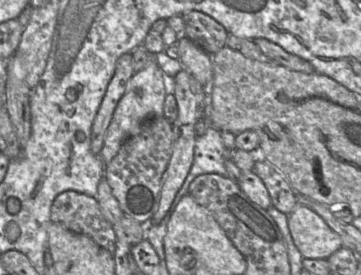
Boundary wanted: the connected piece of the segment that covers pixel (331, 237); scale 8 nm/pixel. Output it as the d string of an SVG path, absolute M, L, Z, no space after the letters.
M298 204L288 215L288 226L303 258L328 259L343 247L340 236L305 204Z

